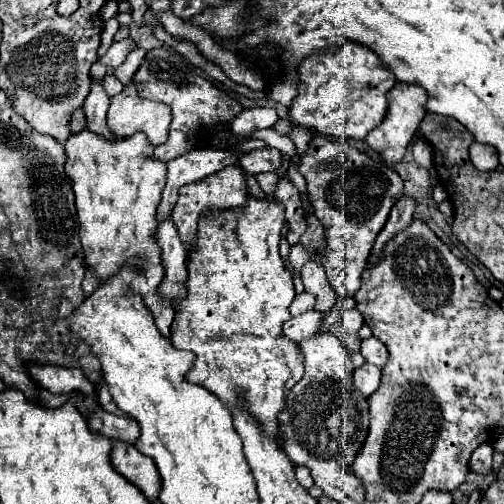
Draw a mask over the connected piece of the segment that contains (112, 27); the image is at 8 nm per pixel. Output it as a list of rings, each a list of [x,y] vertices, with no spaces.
[[[114,13],[114,15],[104,23],[102,43],[100,43],[100,47],[98,47],[98,55],[100,55],[100,57],[108,51],[108,47],[112,45],[112,37],[114,37],[114,33],[116,33],[118,27],[120,27],[120,23],[118,23],[118,15],[120,15],[120,13]]]

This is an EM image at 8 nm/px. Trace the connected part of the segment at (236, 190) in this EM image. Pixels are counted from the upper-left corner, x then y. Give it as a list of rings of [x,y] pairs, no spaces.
[[[230,165],[218,173],[212,173],[210,177],[204,177],[200,181],[194,181],[190,185],[182,185],[178,191],[178,203],[172,209],[172,223],[178,229],[178,237],[184,243],[186,251],[192,253],[196,245],[196,235],[198,235],[198,221],[206,211],[226,211],[226,209],[236,209],[244,207],[248,201],[248,187],[244,181],[244,171],[240,165]]]

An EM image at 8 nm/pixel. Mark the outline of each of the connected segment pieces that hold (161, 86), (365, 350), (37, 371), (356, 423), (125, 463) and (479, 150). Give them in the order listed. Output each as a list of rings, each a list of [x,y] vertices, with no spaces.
[[[152,49],[146,53],[140,69],[134,75],[134,81],[138,83],[140,95],[150,101],[166,103],[172,109],[172,123],[168,141],[154,147],[154,155],[162,161],[172,161],[190,149],[196,149],[196,145],[204,143],[214,149],[220,145],[218,125],[228,125],[244,107],[232,99],[228,93],[218,89],[212,81],[200,77],[184,59],[172,49]]]
[[[370,337],[370,339],[362,339],[362,347],[360,347],[360,353],[364,355],[364,359],[376,367],[384,367],[386,361],[388,361],[388,349],[376,339],[376,337]]]
[[[30,365],[28,367],[30,377],[50,393],[70,393],[70,391],[82,391],[86,395],[96,395],[92,383],[84,377],[80,369],[66,369],[66,367],[40,367]]]
[[[330,331],[316,333],[314,337],[300,341],[300,349],[304,353],[304,377],[292,387],[290,395],[286,397],[286,409],[278,415],[280,429],[284,433],[284,451],[294,465],[306,465],[310,469],[314,477],[314,485],[318,485],[324,491],[324,495],[338,499],[338,493],[344,493],[356,499],[358,503],[362,503],[364,489],[358,477],[354,477],[350,465],[368,433],[368,401],[360,391],[356,395],[352,383],[354,367],[350,361],[350,353]]]
[[[112,439],[110,463],[122,477],[134,483],[148,497],[148,501],[154,501],[158,497],[158,491],[160,491],[158,469],[154,461],[142,455],[134,445]]]
[[[472,143],[470,159],[472,159],[472,163],[478,171],[492,171],[492,169],[498,167],[498,153],[492,145]]]

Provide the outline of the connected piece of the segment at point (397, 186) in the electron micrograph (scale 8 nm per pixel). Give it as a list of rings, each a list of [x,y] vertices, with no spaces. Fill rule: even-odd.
[[[322,135],[312,137],[312,141],[308,143],[308,149],[304,151],[304,155],[300,155],[298,171],[306,177],[306,189],[308,189],[310,203],[314,207],[314,215],[322,221],[324,231],[326,231],[328,247],[326,247],[326,261],[322,263],[326,269],[326,277],[338,297],[354,295],[360,289],[362,271],[368,263],[368,255],[374,245],[374,239],[386,225],[390,209],[402,197],[402,179],[392,169],[374,165],[366,153],[360,153],[350,143],[342,139],[322,137]]]

